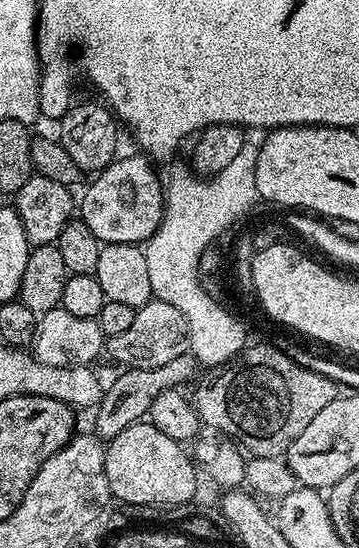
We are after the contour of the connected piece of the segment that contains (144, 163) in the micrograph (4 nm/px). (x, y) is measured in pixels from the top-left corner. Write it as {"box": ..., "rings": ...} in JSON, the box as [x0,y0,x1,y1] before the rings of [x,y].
{"box":[80,152,164,244],"rings":[[[134,152],[131,158],[115,157],[104,169],[97,171],[94,183],[80,198],[80,219],[102,244],[133,242],[145,244],[158,231],[164,209],[164,182],[149,157]]]}

